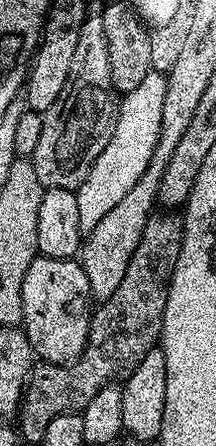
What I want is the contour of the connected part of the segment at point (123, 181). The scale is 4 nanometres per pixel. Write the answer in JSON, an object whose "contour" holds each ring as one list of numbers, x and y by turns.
{"contour":[[154,69,139,81,135,89,124,92,120,96,117,108,115,129,111,133,111,141,107,141,107,149,95,157,91,165,91,173,75,188,79,201,79,225,82,232,95,229,99,221,109,210,115,209,119,201,123,201,123,193,131,189,134,179,143,177,143,169,153,156,157,144,157,135,161,131,161,106,165,97,166,76]]}

